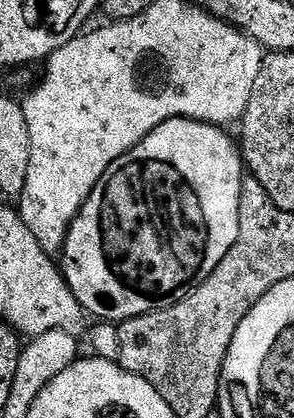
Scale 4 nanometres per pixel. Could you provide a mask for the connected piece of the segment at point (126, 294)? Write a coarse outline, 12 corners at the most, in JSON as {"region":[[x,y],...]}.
{"region":[[168,119],[104,171],[60,254],[91,318],[196,291],[244,158]]}

